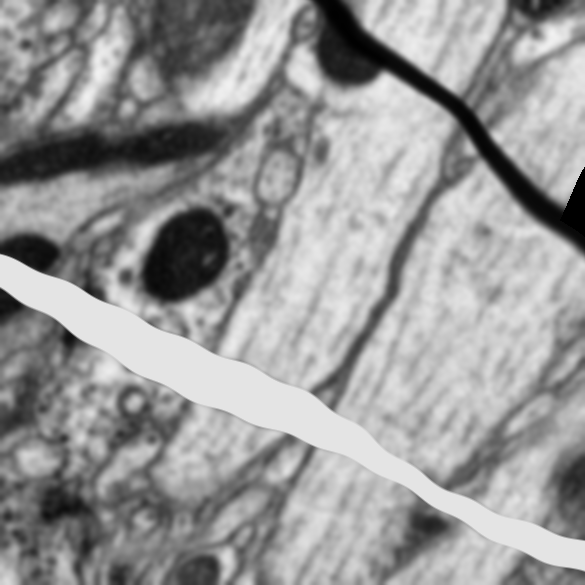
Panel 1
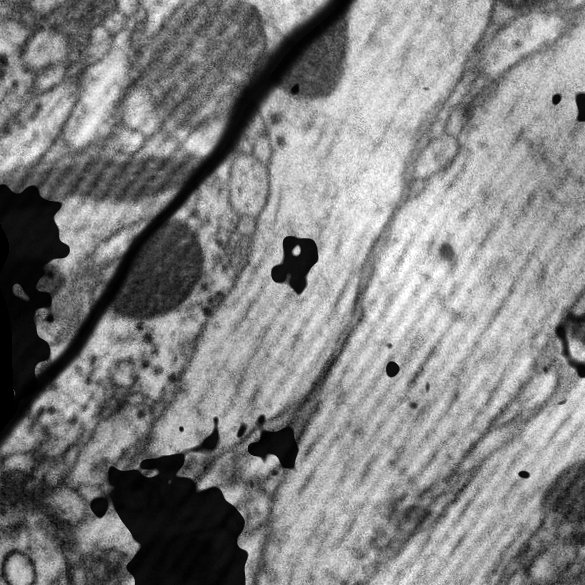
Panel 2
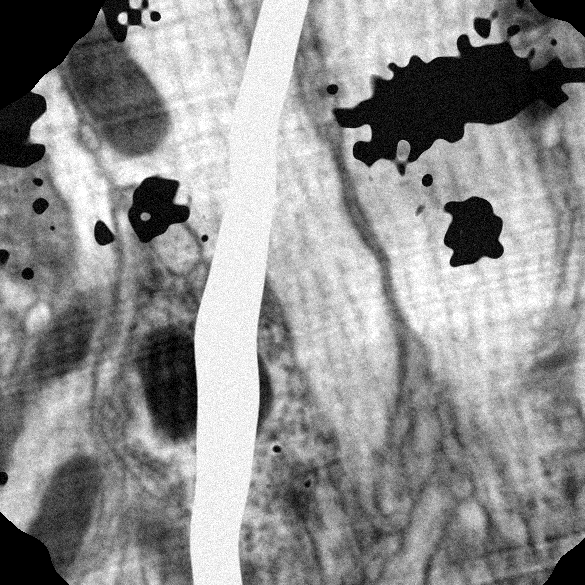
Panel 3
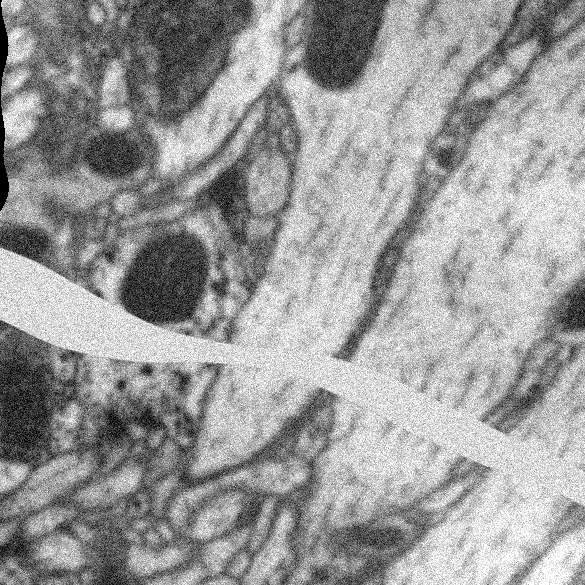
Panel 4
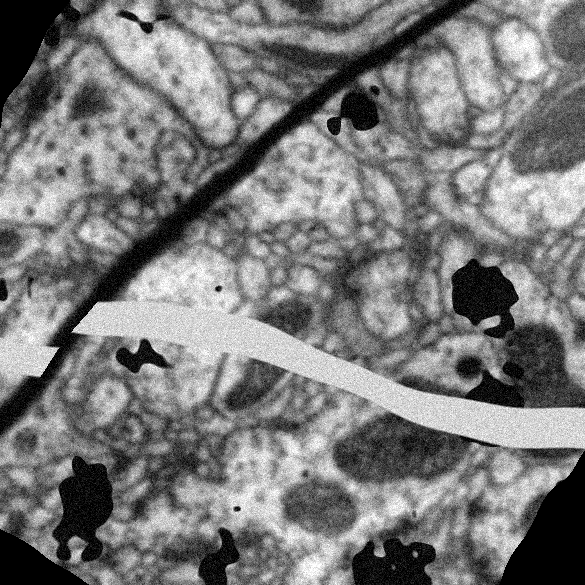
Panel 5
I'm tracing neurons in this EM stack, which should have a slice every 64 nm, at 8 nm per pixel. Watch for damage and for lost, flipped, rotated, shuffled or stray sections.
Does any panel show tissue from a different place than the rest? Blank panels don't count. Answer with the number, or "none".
5

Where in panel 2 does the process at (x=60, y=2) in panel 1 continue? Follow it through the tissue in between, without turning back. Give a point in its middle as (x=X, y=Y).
(x=47, y=46)

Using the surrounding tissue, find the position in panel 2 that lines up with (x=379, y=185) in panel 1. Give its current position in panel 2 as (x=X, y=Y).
(x=344, y=201)

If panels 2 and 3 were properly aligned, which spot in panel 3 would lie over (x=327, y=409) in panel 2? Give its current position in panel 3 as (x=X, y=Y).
(x=428, y=345)

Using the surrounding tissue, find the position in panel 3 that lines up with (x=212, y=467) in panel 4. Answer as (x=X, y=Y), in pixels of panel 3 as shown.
(x=374, y=445)

